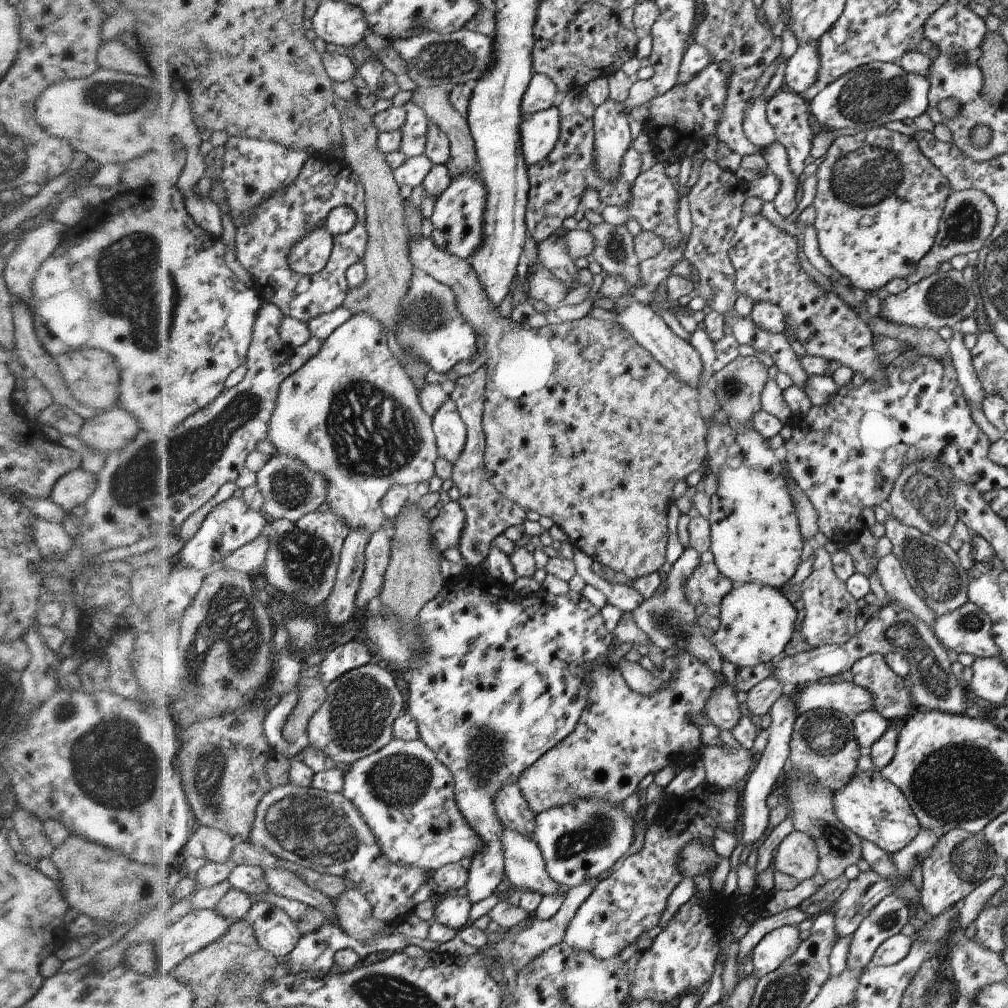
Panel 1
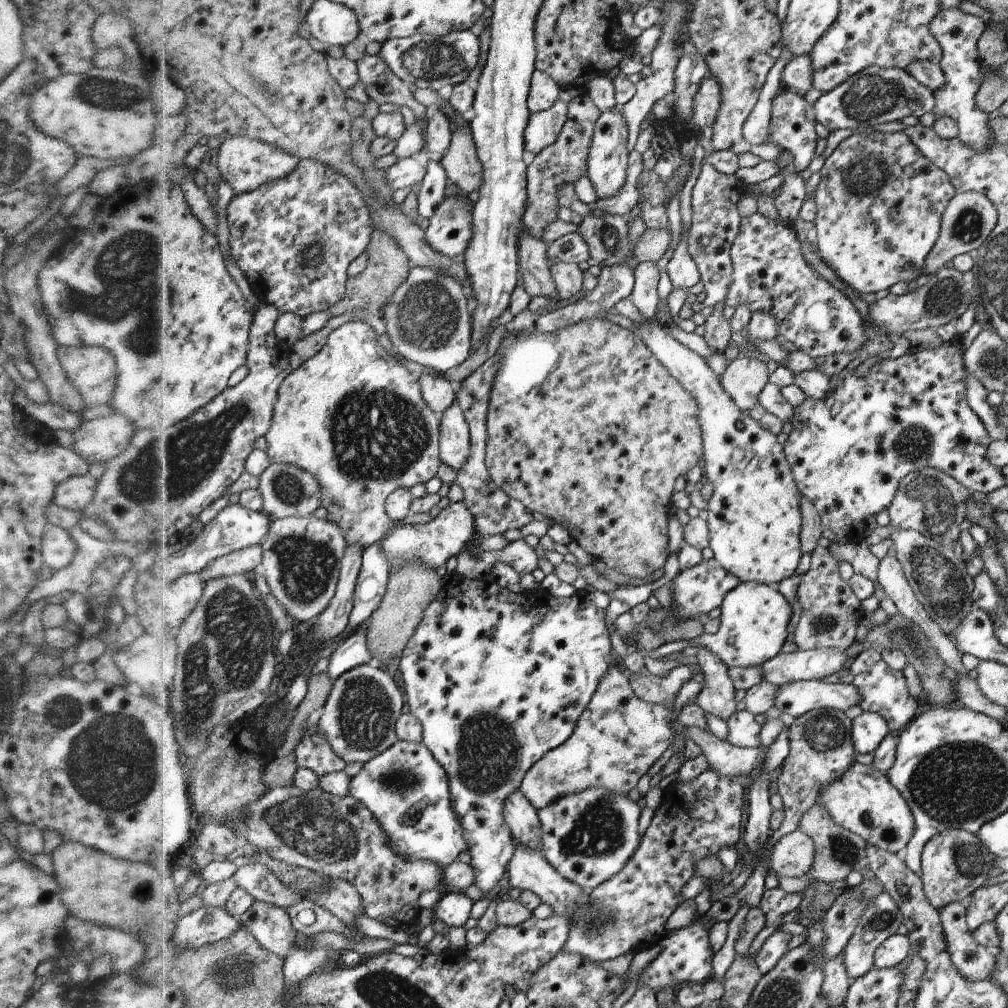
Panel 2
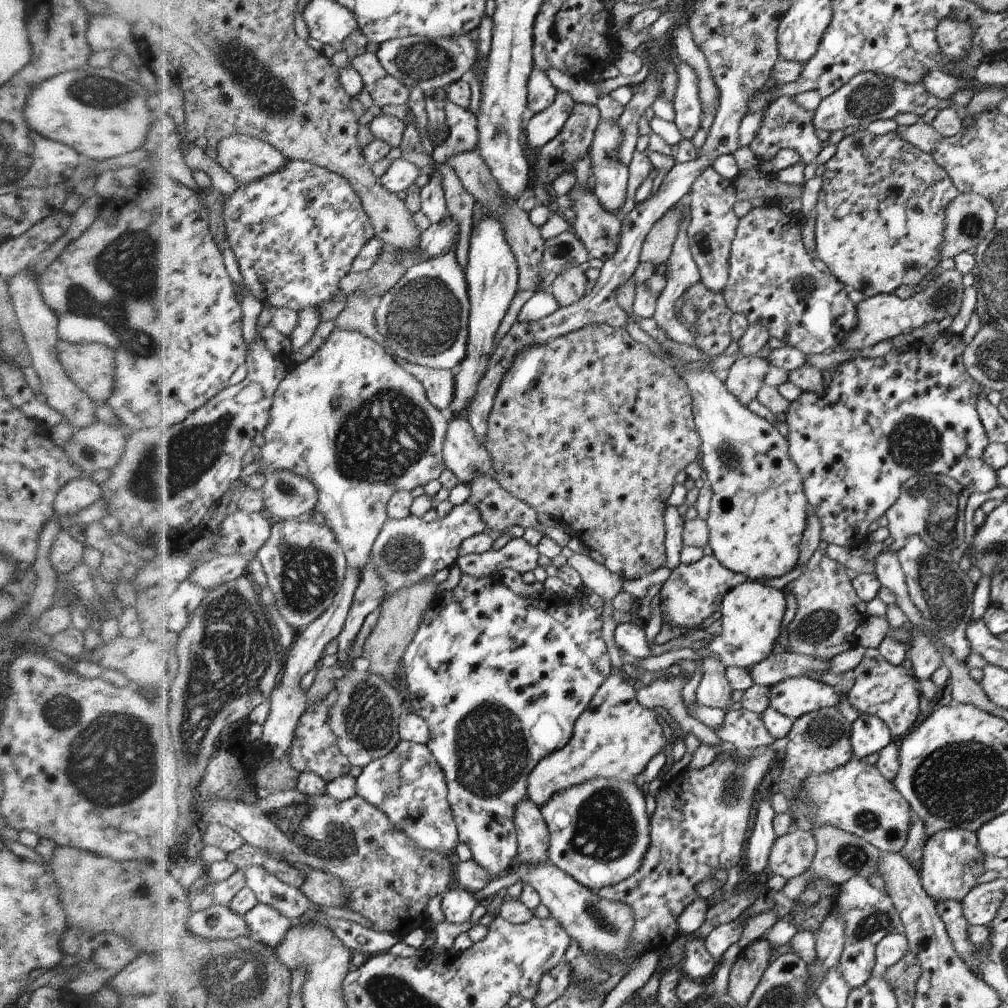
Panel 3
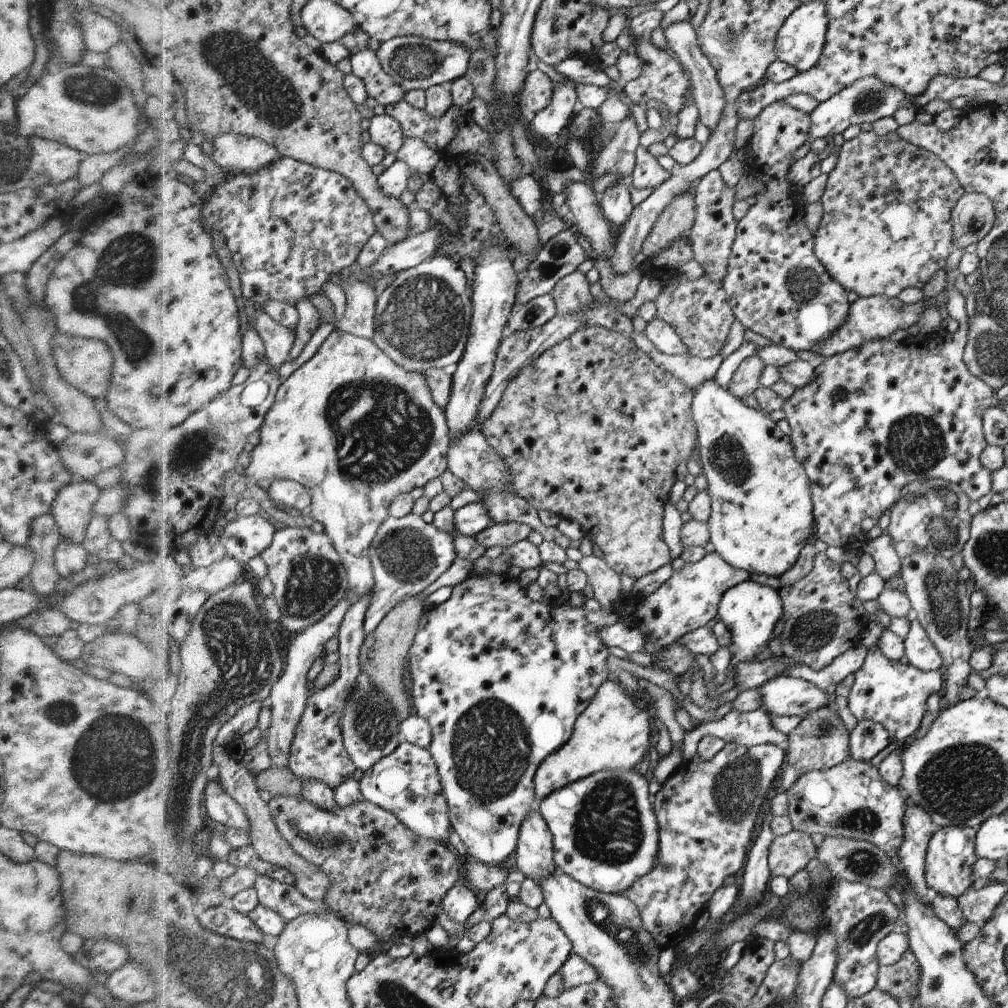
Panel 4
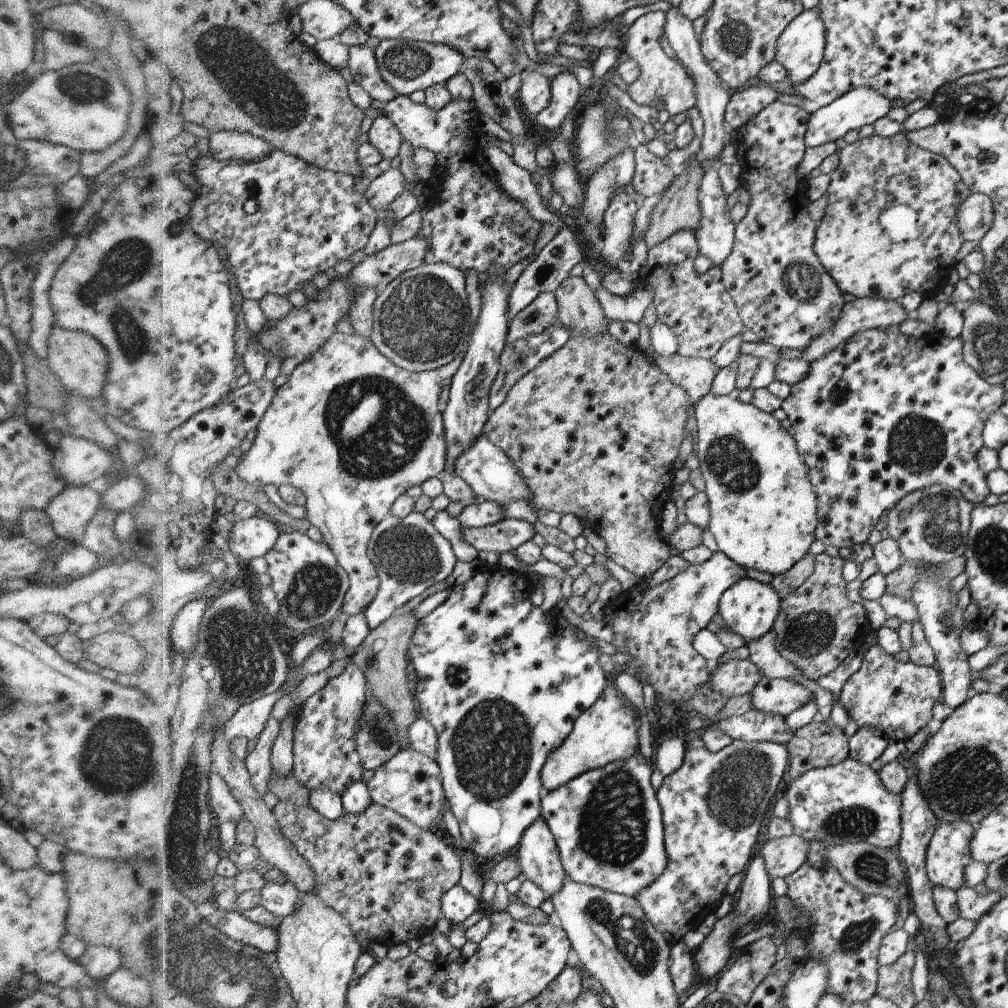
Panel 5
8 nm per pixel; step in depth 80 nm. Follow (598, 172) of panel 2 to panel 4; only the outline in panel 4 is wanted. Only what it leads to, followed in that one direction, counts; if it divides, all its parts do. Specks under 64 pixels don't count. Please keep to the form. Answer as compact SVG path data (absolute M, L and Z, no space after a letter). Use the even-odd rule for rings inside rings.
M619 178L617 186L606 189L600 194L601 212L613 225L616 244L622 234L625 222L630 218L635 207L630 201L628 184L629 179L625 181Z

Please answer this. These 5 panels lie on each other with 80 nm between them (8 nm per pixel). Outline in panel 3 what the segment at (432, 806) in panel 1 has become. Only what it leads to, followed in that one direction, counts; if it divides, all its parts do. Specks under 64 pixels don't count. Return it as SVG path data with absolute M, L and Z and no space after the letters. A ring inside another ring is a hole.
M403 741L389 756L366 766L357 778L357 792L370 804L382 808L394 826L426 852L440 852L454 858L460 844L453 810L450 809L446 776L424 744Z

